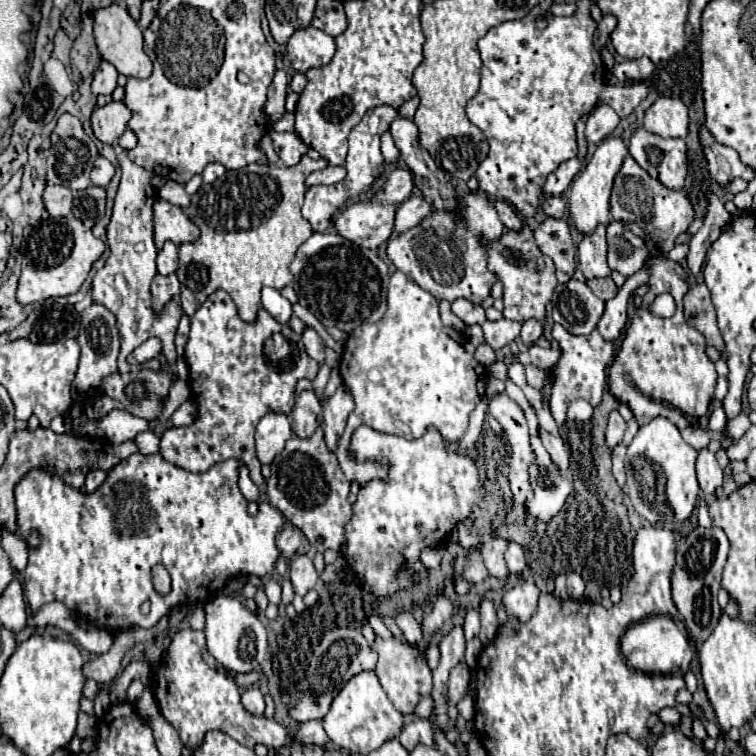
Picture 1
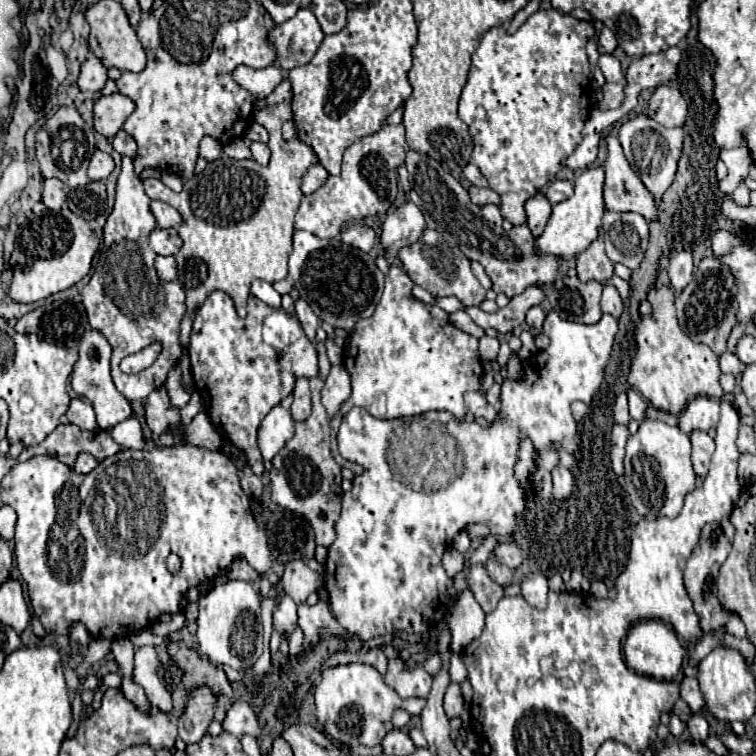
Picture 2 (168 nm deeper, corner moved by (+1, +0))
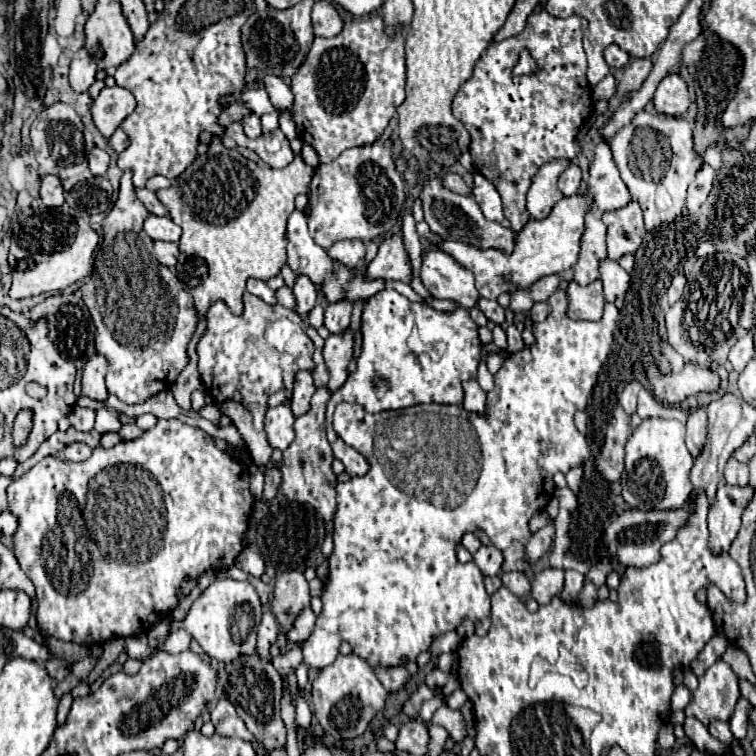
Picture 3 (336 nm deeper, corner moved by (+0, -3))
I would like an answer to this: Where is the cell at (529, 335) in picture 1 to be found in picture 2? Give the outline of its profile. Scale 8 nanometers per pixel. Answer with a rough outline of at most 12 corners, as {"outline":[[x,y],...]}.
{"outline":[[539,306],[527,312],[525,326],[541,328],[545,312]]}

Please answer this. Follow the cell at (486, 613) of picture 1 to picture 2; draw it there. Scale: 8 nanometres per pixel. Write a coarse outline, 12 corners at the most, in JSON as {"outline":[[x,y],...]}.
{"outline":[[475,566],[469,588],[489,614],[503,598],[503,586],[495,584],[483,566]]}

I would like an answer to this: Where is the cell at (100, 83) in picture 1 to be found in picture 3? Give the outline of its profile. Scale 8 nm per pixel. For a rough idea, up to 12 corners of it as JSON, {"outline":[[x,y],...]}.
{"outline":[[90,57],[70,63],[70,85],[82,93],[96,81]]}

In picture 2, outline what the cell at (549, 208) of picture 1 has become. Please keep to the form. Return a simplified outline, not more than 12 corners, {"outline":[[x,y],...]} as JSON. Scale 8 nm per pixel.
{"outline":[[555,180],[545,188],[551,204],[573,196],[567,180]]}

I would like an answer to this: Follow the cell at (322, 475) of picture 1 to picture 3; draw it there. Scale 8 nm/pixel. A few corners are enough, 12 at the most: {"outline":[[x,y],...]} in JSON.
{"outline":[[316,389],[294,421],[296,439],[280,461],[280,489],[312,505],[332,531],[334,455]]}

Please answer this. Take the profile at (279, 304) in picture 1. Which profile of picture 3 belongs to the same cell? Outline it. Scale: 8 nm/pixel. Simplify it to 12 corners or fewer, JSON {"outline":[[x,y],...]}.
{"outline":[[248,279],[246,291],[276,303],[274,291],[260,279]]}

